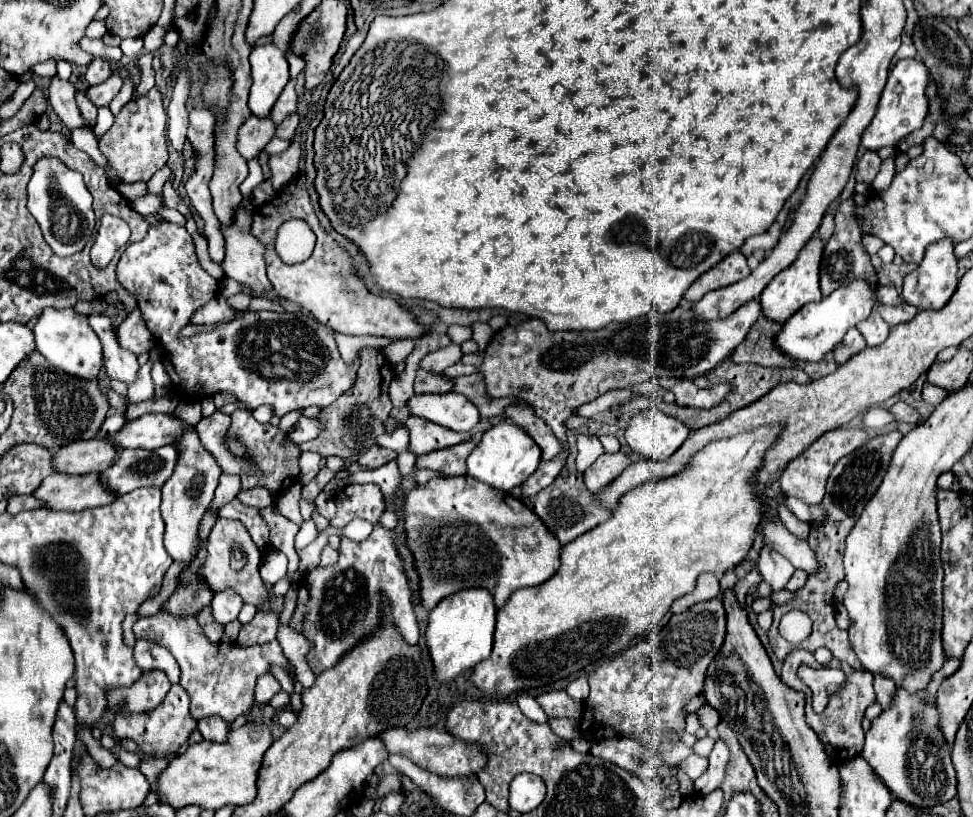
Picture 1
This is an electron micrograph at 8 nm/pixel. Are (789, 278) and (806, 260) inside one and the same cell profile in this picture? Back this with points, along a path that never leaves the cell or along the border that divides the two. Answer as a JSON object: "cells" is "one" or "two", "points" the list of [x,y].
{"cells":"one","points":[[796,276]]}

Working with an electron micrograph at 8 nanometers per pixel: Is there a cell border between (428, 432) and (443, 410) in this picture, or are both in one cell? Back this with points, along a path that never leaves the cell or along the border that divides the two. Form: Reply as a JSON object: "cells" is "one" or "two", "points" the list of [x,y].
{"cells":"two","points":[[411,416],[422,417],[437,425],[443,425],[444,428],[462,432]]}

